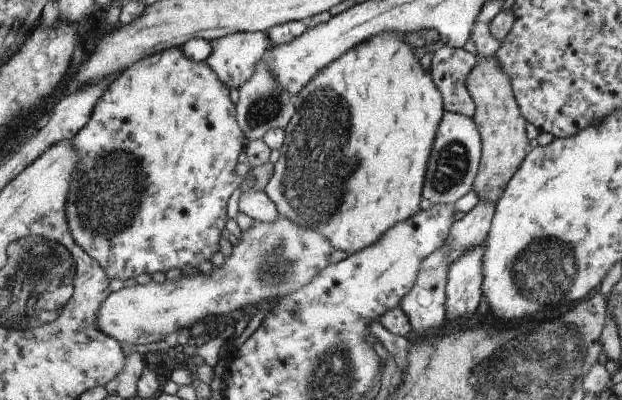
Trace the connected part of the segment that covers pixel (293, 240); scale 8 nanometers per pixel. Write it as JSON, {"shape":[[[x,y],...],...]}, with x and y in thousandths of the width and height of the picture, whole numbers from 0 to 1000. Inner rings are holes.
{"shape":[[[458,538],[442,555],[428,558],[408,553],[407,565],[387,580],[383,608],[373,618],[373,633],[360,648],[360,658],[344,668],[339,683],[314,683],[291,690],[280,700],[265,700],[262,708],[241,703],[232,713],[219,710],[198,718],[178,733],[174,750],[162,763],[158,783],[158,813],[169,835],[186,845],[191,855],[207,860],[243,860],[262,850],[268,840],[281,840],[294,820],[310,820],[314,810],[326,805],[339,785],[387,783],[394,765],[431,768],[437,755],[460,735],[474,735],[494,715],[516,680],[535,665],[535,635],[542,635],[542,618],[529,593],[503,570],[486,568]]]}

